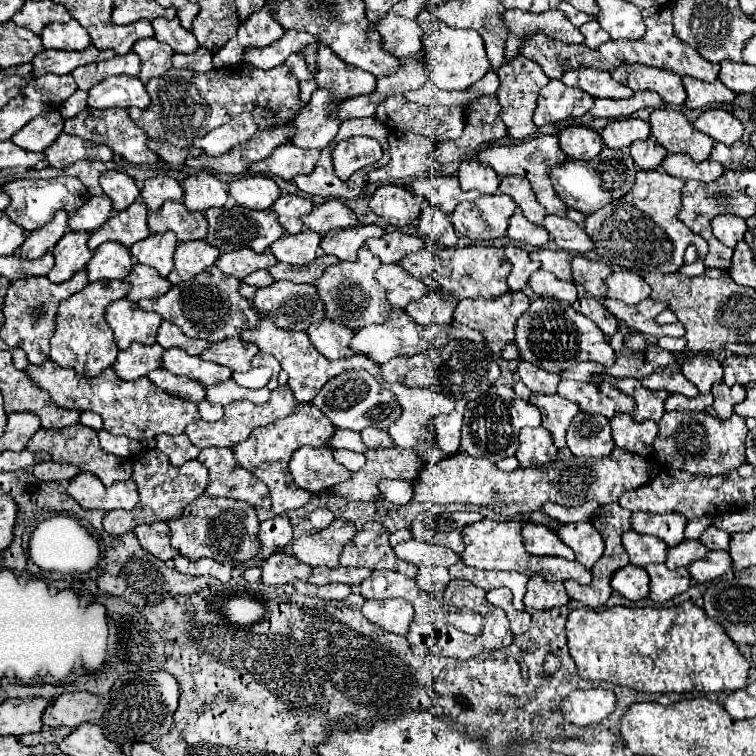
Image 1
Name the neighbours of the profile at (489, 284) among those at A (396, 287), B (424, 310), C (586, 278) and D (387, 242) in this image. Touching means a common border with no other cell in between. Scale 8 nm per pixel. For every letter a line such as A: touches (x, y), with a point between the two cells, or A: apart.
A: touches (414, 276)
B: touches (442, 296)
C: apart
D: touches (411, 252)

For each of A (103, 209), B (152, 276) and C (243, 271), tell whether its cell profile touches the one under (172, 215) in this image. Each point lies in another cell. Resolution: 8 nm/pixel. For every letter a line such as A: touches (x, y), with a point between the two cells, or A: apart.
A: apart
B: apart
C: apart

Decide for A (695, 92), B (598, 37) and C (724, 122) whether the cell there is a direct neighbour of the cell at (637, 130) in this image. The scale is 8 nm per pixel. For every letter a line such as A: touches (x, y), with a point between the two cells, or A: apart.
A: apart
B: apart
C: apart

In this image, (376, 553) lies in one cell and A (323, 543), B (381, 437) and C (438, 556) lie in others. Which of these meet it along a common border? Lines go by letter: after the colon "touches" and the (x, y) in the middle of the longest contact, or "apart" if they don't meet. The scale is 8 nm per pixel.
A: touches (343, 547)
B: apart
C: touches (406, 561)

